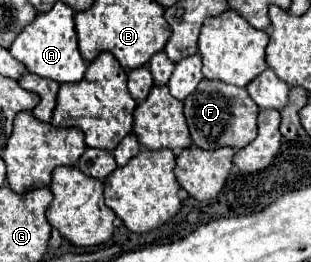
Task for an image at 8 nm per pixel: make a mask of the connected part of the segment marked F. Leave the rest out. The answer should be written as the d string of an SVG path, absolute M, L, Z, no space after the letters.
M202 80L198 88L184 100L184 116L196 146L204 150L214 150L220 146L244 148L256 138L256 116L258 106L246 92L246 88L236 88L218 80Z

